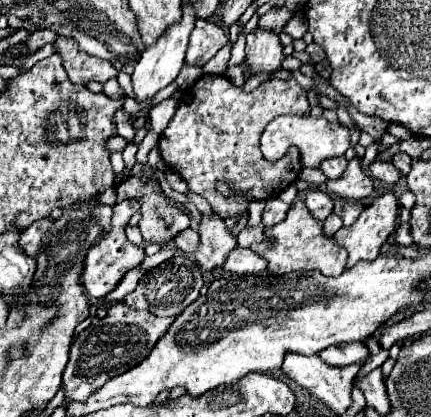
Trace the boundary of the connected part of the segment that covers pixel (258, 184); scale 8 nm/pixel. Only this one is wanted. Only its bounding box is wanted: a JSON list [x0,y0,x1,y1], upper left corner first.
[160,75,308,219]

